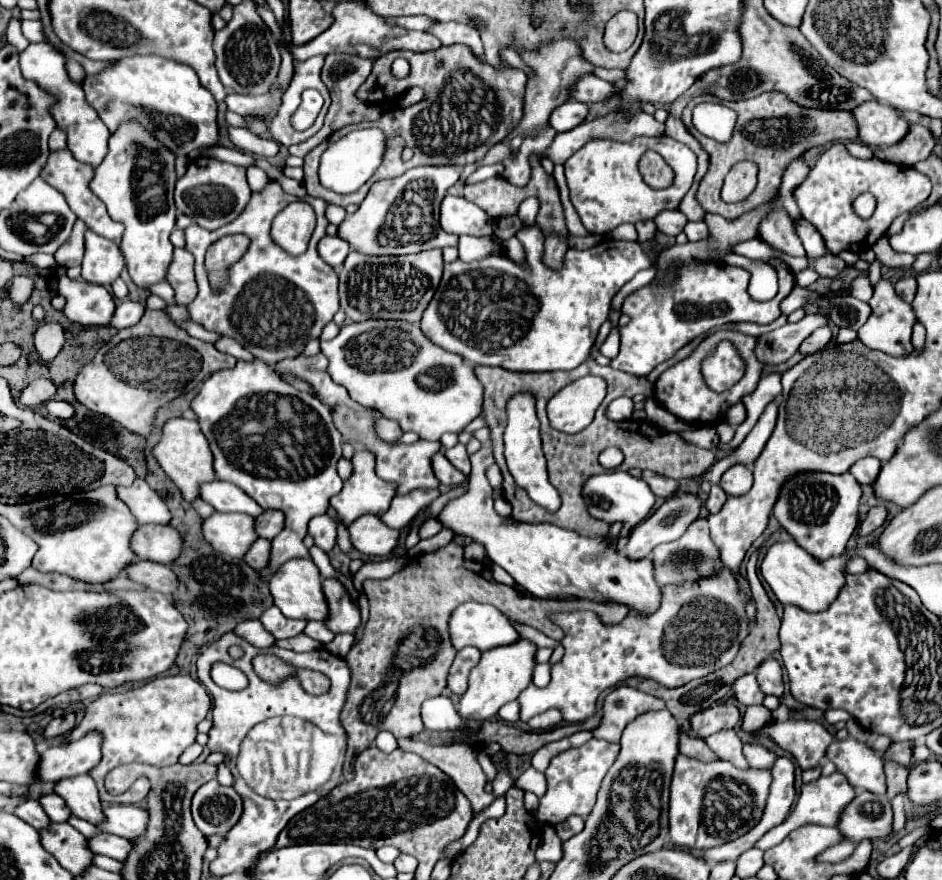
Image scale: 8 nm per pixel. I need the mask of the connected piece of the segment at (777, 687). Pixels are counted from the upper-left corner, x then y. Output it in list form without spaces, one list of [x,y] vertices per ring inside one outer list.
[[[767,658],[757,668],[757,682],[765,694],[783,694],[783,678],[781,678],[781,666],[775,658]]]

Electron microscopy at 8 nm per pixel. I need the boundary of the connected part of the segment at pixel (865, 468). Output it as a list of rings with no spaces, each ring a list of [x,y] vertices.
[[[861,458],[851,468],[851,472],[859,484],[873,484],[877,480],[879,470],[881,470],[881,460],[877,460],[877,458]]]

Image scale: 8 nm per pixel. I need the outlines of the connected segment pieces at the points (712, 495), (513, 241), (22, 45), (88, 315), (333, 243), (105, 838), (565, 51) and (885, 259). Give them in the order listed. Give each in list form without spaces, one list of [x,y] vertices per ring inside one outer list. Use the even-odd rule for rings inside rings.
[[[715,484],[715,486],[711,488],[711,492],[709,492],[709,498],[707,498],[705,506],[707,506],[707,510],[709,510],[711,514],[717,514],[717,512],[723,508],[725,500],[727,500],[727,494]]]
[[[515,236],[509,238],[509,240],[505,240],[505,242],[503,242],[503,248],[507,250],[507,256],[509,256],[511,260],[515,260],[515,262],[525,260],[525,250],[523,250],[521,242],[519,242]]]
[[[15,18],[9,22],[9,28],[7,28],[7,42],[13,44],[13,46],[17,46],[19,52],[23,52],[23,50],[27,48],[27,44],[29,44],[29,40],[25,40],[25,36],[23,36],[23,32],[21,32],[21,22],[15,20]]]
[[[61,276],[59,294],[67,298],[67,304],[63,308],[65,316],[81,326],[105,326],[111,322],[113,312],[117,308],[109,288],[101,284]]]
[[[325,236],[319,246],[317,246],[317,252],[319,256],[329,264],[333,266],[335,270],[339,270],[343,266],[343,260],[347,258],[349,254],[349,244],[339,238],[339,236]]]
[[[97,834],[95,838],[89,840],[89,848],[95,852],[95,854],[105,854],[109,858],[115,858],[115,860],[121,860],[125,862],[129,858],[129,854],[133,852],[135,844],[131,840],[125,840],[121,836],[115,836],[115,834]]]
[[[561,40],[561,42],[553,42],[549,46],[543,46],[537,52],[523,52],[521,48],[517,48],[517,52],[523,56],[523,60],[535,70],[535,78],[527,80],[527,92],[525,92],[525,116],[523,120],[515,127],[503,141],[510,142],[515,136],[523,136],[524,141],[521,148],[517,152],[527,154],[527,158],[517,158],[517,186],[525,186],[531,178],[531,166],[529,166],[529,156],[531,154],[541,154],[545,150],[545,144],[549,144],[549,140],[553,140],[553,136],[557,134],[551,126],[547,126],[549,122],[549,114],[551,110],[555,110],[561,102],[569,100],[569,94],[575,90],[575,84],[579,80],[579,76],[583,74],[595,74],[597,78],[603,78],[607,82],[621,82],[625,80],[625,72],[621,70],[605,70],[605,68],[595,68],[589,62],[585,62],[581,58],[581,50],[577,48],[577,44],[573,40]]]
[[[881,238],[881,240],[879,240],[879,244],[873,246],[873,250],[875,250],[877,258],[881,260],[881,264],[893,266],[893,268],[897,268],[897,266],[909,268],[909,266],[915,262],[913,256],[909,256],[909,254],[897,254],[897,252],[893,252],[893,250],[889,248],[889,244],[887,244],[885,238]],[[881,240],[883,240],[883,242],[881,242]]]

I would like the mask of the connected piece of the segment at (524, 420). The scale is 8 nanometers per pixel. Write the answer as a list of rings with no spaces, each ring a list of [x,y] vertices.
[[[517,394],[507,404],[507,428],[505,428],[505,458],[509,472],[515,476],[517,486],[521,486],[529,498],[547,508],[549,512],[555,512],[561,506],[561,498],[555,486],[549,482],[545,456],[541,452],[541,438],[539,438],[539,420],[535,414],[535,400],[529,394]]]

